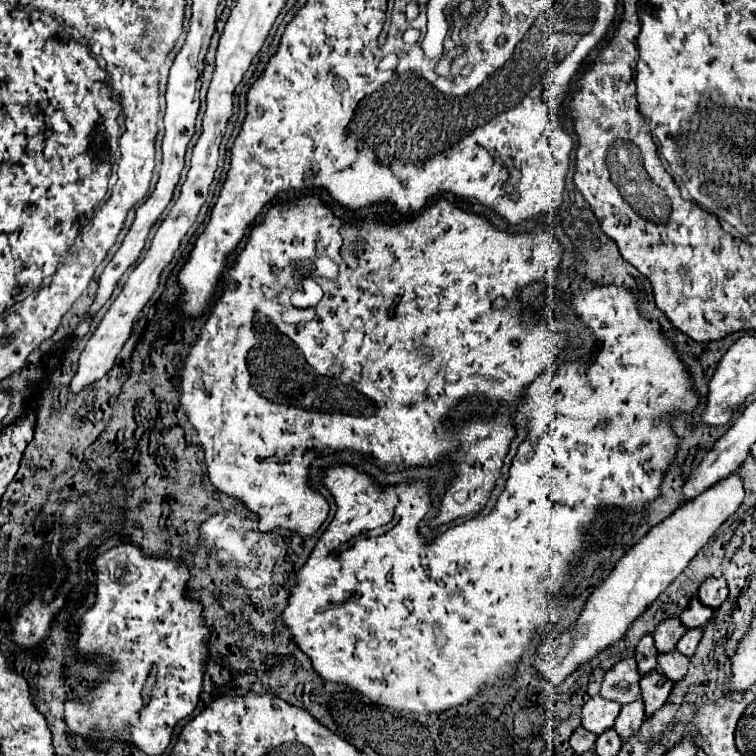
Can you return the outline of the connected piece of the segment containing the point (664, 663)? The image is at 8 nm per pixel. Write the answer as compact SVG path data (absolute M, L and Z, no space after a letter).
M673 649L671 653L659 653L657 655L657 665L659 665L659 671L665 677L671 677L671 681L679 681L687 673L689 657L683 657L683 653Z

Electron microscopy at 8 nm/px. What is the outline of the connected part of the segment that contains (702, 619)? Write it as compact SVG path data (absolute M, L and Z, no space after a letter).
M693 597L691 605L679 615L679 619L683 621L683 625L687 629L693 629L693 627L703 627L709 621L711 615L713 615L713 609L707 607L707 605L703 605L697 597Z

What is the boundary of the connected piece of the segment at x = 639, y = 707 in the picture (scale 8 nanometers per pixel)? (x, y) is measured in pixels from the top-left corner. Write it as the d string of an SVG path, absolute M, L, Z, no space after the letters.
M639 699L639 701L633 701L631 705L623 705L623 707L621 707L621 713L619 713L619 717L615 719L613 729L621 735L621 739L627 739L627 737L631 737L633 733L639 731L643 719L645 719L643 699Z

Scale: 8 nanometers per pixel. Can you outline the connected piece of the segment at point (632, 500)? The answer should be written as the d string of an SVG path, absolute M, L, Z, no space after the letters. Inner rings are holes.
M615 285L593 287L587 293L585 291L575 293L573 307L579 313L581 323L585 327L589 327L595 333L595 337L599 339L599 343L597 343L599 351L589 361L563 363L557 369L557 375L553 377L553 383L543 397L541 409L537 409L535 421L529 427L527 439L519 445L517 455L513 457L513 465L509 471L505 491L499 495L499 501L489 515L461 523L461 525L441 533L431 545L425 545L425 541L421 539L421 535L417 531L419 521L423 519L423 515L431 507L429 491L423 483L415 481L409 485L401 483L397 487L379 487L371 477L367 477L367 475L363 475L347 465L335 465L335 467L325 471L323 483L333 493L333 497L337 501L337 513L335 513L333 521L329 523L327 531L323 533L323 537L317 541L305 567L297 573L297 585L291 589L289 605L283 611L283 619L285 619L287 627L291 629L294 641L301 647L303 653L309 655L315 671L325 681L345 683L345 685L353 687L355 691L367 695L377 705L393 707L397 711L413 711L413 713L441 713L445 709L467 703L485 685L505 683L505 679L513 677L515 667L517 667L517 657L521 657L521 653L529 647L533 631L537 631L539 627L557 619L557 615L553 613L553 611L557 611L557 607L551 601L549 589L551 587L561 589L563 583L569 581L569 573L573 571L571 559L573 559L577 549L583 549L583 536L589 528L589 523L597 517L599 507L601 505L615 505L621 509L639 511L647 503L651 503L653 499L659 497L659 487L661 487L663 475L665 475L669 463L673 461L673 457L677 453L677 445L679 445L679 439L675 437L667 417L669 417L669 413L675 413L675 411L693 411L697 407L697 401L699 401L695 391L691 391L691 377L689 377L683 361L677 357L671 341L667 341L663 337L659 325L641 317L641 313L637 311L637 295L631 293L629 289L621 289ZM655 419L661 421L657 427L653 425Z

